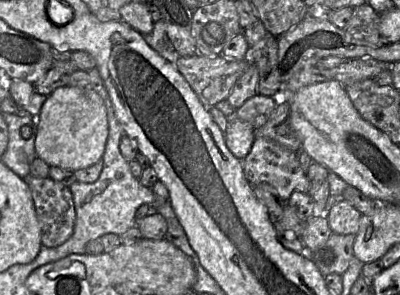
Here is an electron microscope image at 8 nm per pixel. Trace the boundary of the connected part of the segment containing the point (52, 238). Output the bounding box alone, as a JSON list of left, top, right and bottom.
[26,176,76,248]

